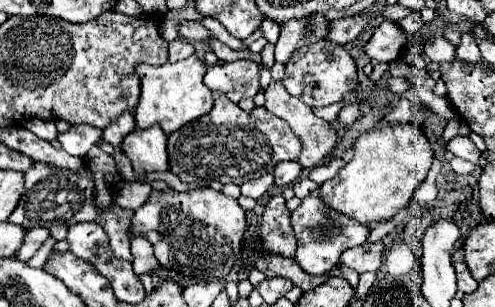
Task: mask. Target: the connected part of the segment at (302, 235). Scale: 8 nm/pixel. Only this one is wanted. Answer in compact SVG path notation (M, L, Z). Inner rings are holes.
M312 191L312 195L308 195L292 213L292 229L298 239L294 259L310 275L324 275L330 271L346 249L362 245L370 233L370 229L364 229L364 225L356 225L356 221L348 221L348 217L336 217L332 209L326 209L326 205L320 203L318 191Z

